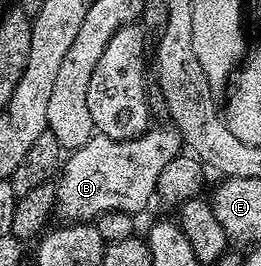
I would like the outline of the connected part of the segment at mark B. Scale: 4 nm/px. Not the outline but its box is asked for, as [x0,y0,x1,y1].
[55,127,183,223]

